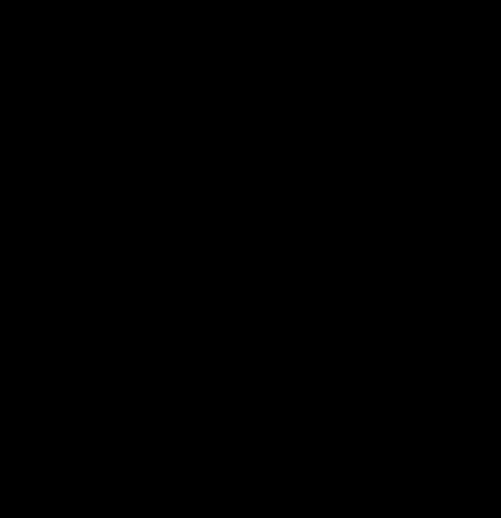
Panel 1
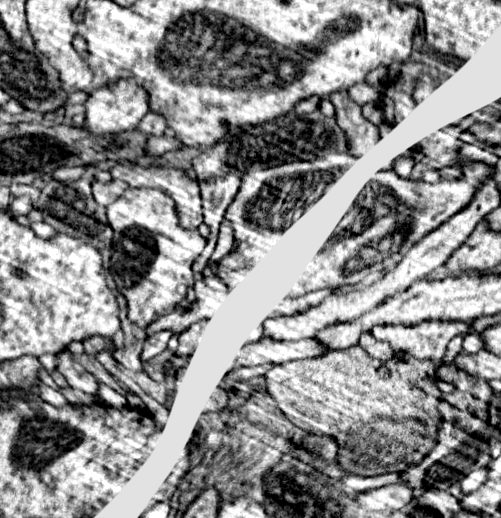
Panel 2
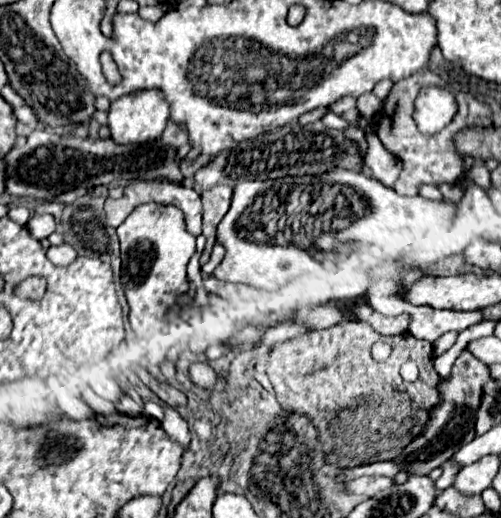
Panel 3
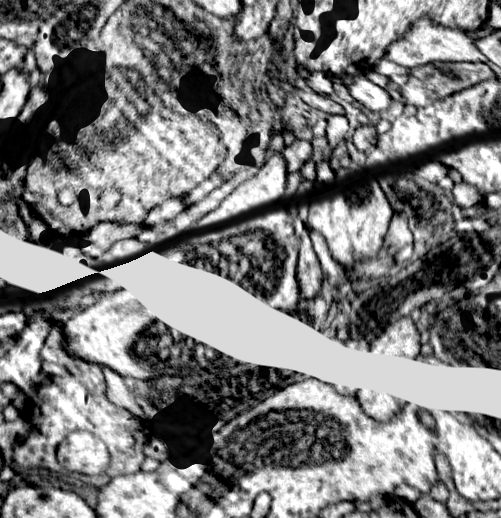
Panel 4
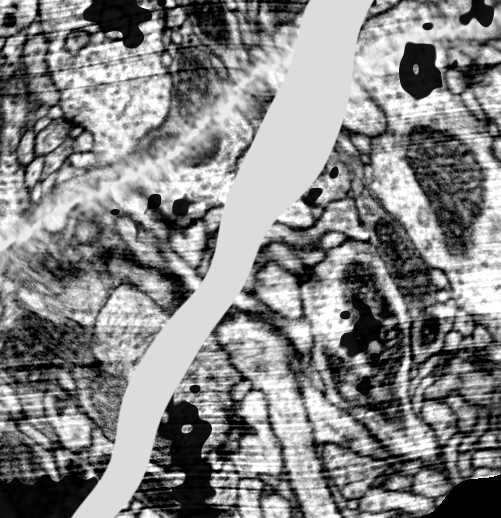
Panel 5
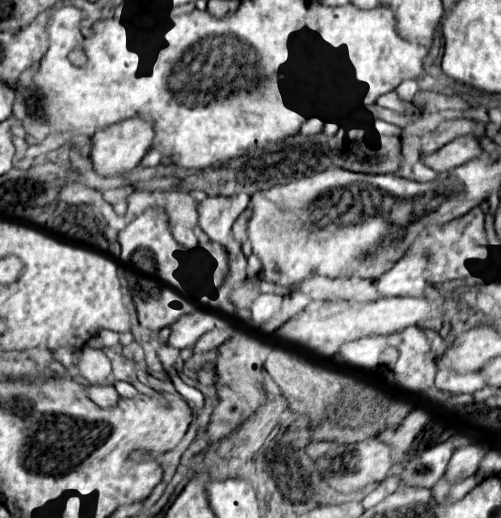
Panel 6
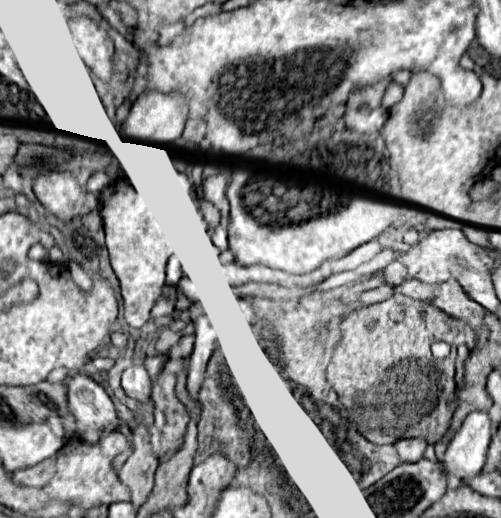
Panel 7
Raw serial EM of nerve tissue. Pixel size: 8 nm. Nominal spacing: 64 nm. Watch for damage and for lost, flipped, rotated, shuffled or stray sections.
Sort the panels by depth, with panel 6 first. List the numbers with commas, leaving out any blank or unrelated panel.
6, 5, 2, 3, 4, 7

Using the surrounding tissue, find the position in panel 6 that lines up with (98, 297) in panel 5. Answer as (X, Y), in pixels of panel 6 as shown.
(266, 381)

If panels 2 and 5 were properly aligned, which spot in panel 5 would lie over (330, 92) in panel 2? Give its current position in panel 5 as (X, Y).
(457, 295)

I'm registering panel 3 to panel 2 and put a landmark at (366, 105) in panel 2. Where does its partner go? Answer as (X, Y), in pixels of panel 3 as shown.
(369, 119)

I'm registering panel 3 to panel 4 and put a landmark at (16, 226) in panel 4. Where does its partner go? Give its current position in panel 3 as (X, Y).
(463, 358)

